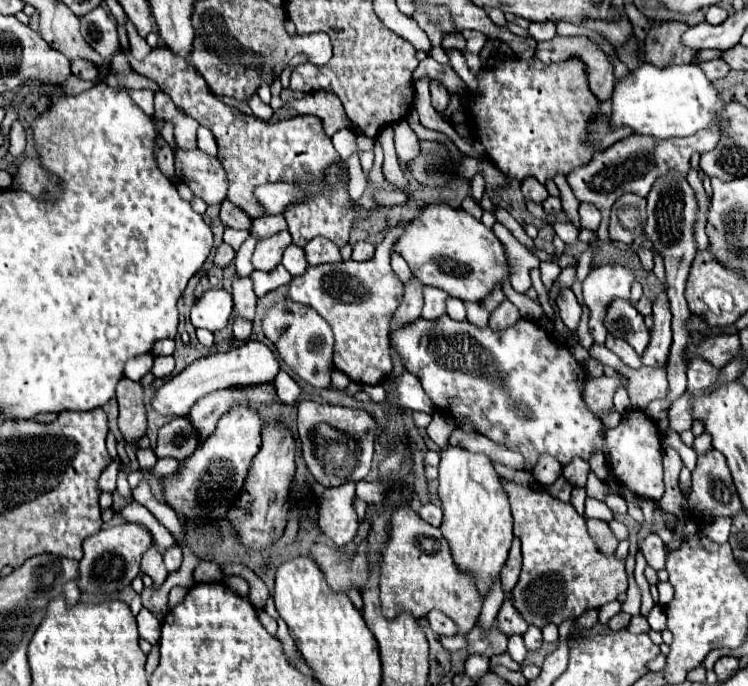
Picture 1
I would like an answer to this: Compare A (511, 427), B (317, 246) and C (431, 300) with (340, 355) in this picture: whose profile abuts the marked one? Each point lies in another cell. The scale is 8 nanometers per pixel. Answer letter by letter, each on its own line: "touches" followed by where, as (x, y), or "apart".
A: touches (389, 338)
B: touches (325, 264)
C: apart

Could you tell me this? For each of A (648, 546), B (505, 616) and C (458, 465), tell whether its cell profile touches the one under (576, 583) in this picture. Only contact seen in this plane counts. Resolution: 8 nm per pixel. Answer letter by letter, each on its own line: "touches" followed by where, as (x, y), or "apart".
A: apart
B: touches (518, 610)
C: touches (509, 505)

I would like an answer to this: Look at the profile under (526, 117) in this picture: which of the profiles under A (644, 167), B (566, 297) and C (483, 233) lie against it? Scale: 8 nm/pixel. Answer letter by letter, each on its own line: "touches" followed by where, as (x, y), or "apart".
A: touches (584, 165)
B: apart
C: apart

